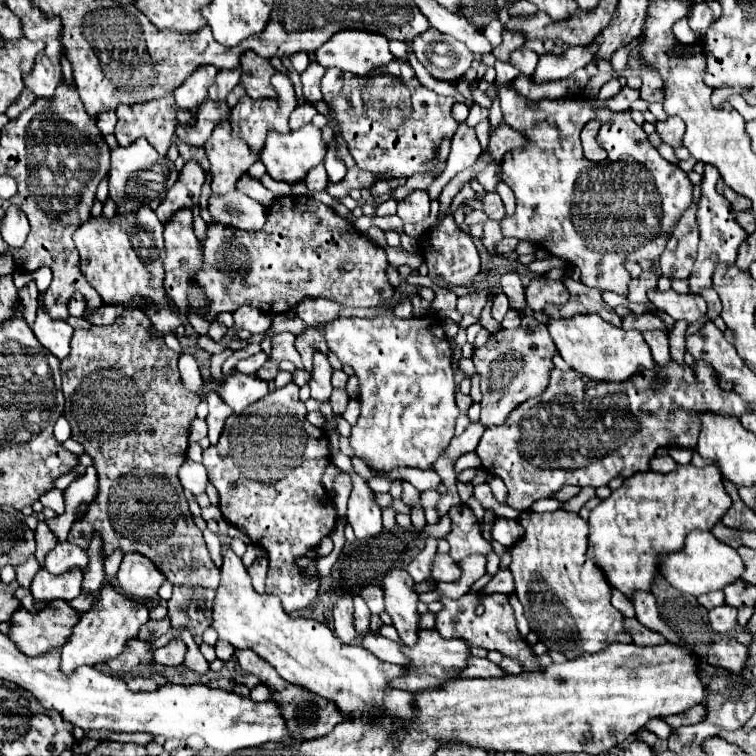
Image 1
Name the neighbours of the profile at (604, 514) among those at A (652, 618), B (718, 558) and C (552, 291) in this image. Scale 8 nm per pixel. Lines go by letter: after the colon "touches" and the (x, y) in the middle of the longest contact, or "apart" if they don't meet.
A: touches (638, 589)
B: touches (678, 549)
C: apart

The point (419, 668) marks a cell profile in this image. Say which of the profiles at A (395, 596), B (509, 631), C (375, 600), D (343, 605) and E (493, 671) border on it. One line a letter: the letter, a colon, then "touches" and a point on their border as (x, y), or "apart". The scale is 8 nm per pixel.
A: touches (413, 642)
B: touches (452, 638)
C: apart
D: apart
E: touches (464, 666)

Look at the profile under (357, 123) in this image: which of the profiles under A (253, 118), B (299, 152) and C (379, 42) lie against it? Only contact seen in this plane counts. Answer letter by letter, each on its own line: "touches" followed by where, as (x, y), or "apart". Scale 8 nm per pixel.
A: apart
B: apart
C: touches (355, 74)

